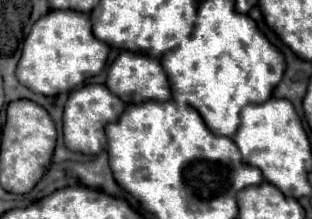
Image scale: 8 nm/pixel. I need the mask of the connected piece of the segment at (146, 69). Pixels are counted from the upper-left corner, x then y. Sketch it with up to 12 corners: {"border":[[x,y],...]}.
{"border":[[128,50],[106,86],[126,104],[170,100],[160,60]]}

